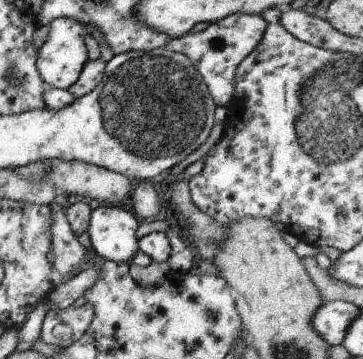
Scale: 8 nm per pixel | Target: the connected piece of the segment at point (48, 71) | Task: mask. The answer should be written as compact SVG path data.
M56 18L50 23L50 31L42 47L39 47L37 68L48 87L68 90L78 81L88 59L84 36L88 33L79 21L70 18Z

